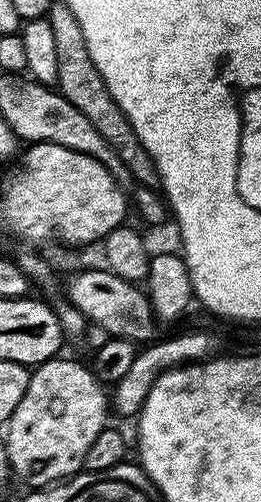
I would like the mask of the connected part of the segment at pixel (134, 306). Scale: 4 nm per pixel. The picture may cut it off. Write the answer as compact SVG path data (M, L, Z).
M107 268L80 270L77 274L70 275L68 288L66 284L66 297L72 305L76 306L79 312L82 312L82 315L88 319L93 327L101 326L105 330L103 332L105 335L114 338L125 338L137 344L151 343L157 337L156 326L158 327L158 319L155 312L152 311L152 305L147 293L137 283L128 282Z

